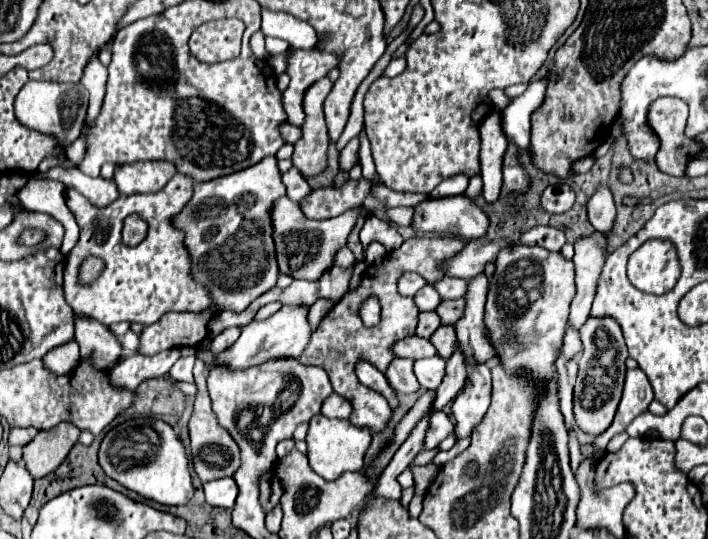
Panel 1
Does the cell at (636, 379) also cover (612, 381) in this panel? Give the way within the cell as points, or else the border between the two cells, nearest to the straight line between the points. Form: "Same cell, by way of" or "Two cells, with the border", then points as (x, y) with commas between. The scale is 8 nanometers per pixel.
Two cells, with the border (596, 437), (603, 434), (613, 424), (617, 403), (620, 403), (628, 371)

